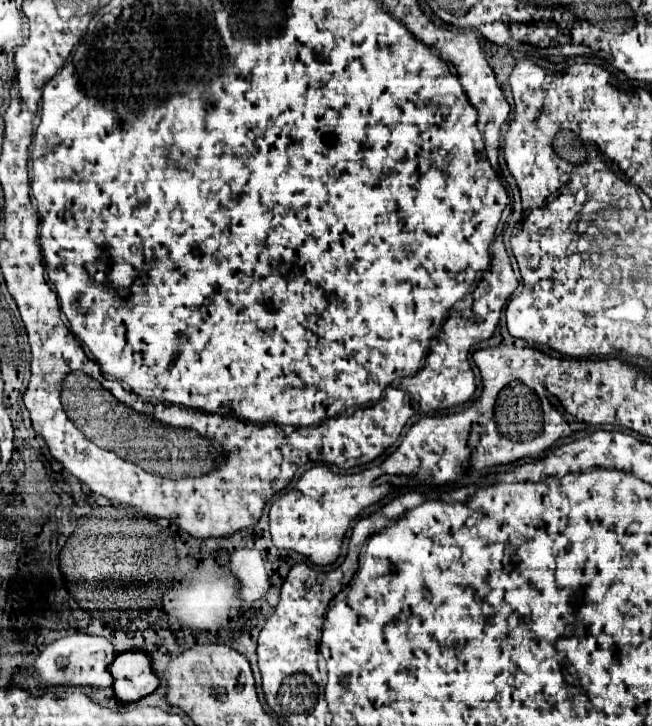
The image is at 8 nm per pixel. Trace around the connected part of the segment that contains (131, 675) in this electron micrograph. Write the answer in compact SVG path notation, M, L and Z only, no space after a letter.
M122 652L108 670L114 678L114 698L120 704L136 702L158 688L158 678L152 674L150 658L144 652Z

